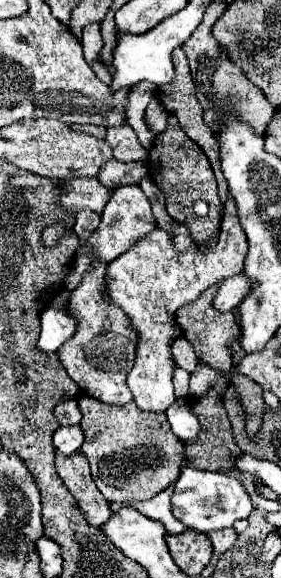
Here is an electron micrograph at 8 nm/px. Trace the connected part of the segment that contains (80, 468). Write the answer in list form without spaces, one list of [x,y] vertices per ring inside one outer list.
[[[58,451],[56,471],[64,481],[64,485],[68,487],[68,491],[78,501],[80,509],[86,513],[88,521],[92,521],[92,525],[106,523],[110,517],[110,507],[108,507],[108,501],[102,497],[102,493],[98,493],[96,483],[92,481],[90,465],[84,453],[76,451],[72,455],[64,455]]]

